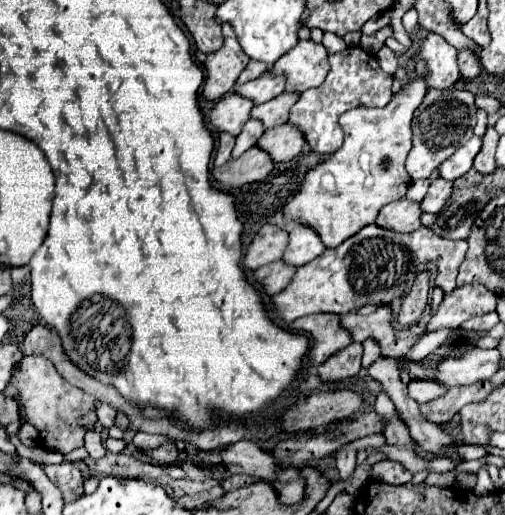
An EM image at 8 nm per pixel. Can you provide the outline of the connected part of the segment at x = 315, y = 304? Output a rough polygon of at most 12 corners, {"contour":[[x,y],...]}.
{"contour":[[368,224],[272,298],[286,324],[404,296],[418,264],[456,288],[466,240]]}

